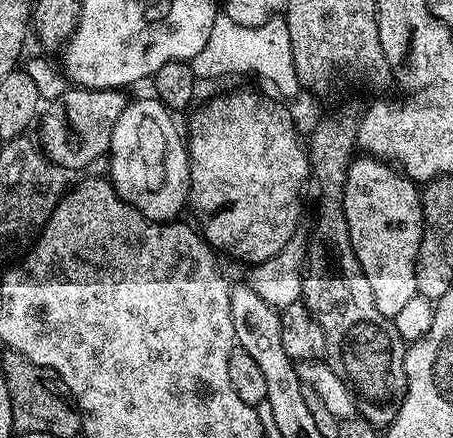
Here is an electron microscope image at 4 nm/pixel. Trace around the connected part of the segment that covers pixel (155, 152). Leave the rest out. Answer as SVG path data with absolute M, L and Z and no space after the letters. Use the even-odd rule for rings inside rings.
M149 97L137 103L129 102L114 125L112 140L108 146L108 167L112 170L110 182L117 195L144 216L158 223L166 223L177 218L180 210L185 210L188 197L188 148L185 136L176 128L173 112L169 111L159 99Z

